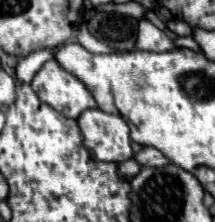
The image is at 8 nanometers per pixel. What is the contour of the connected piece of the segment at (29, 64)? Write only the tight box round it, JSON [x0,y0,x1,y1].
[16,50,54,80]

